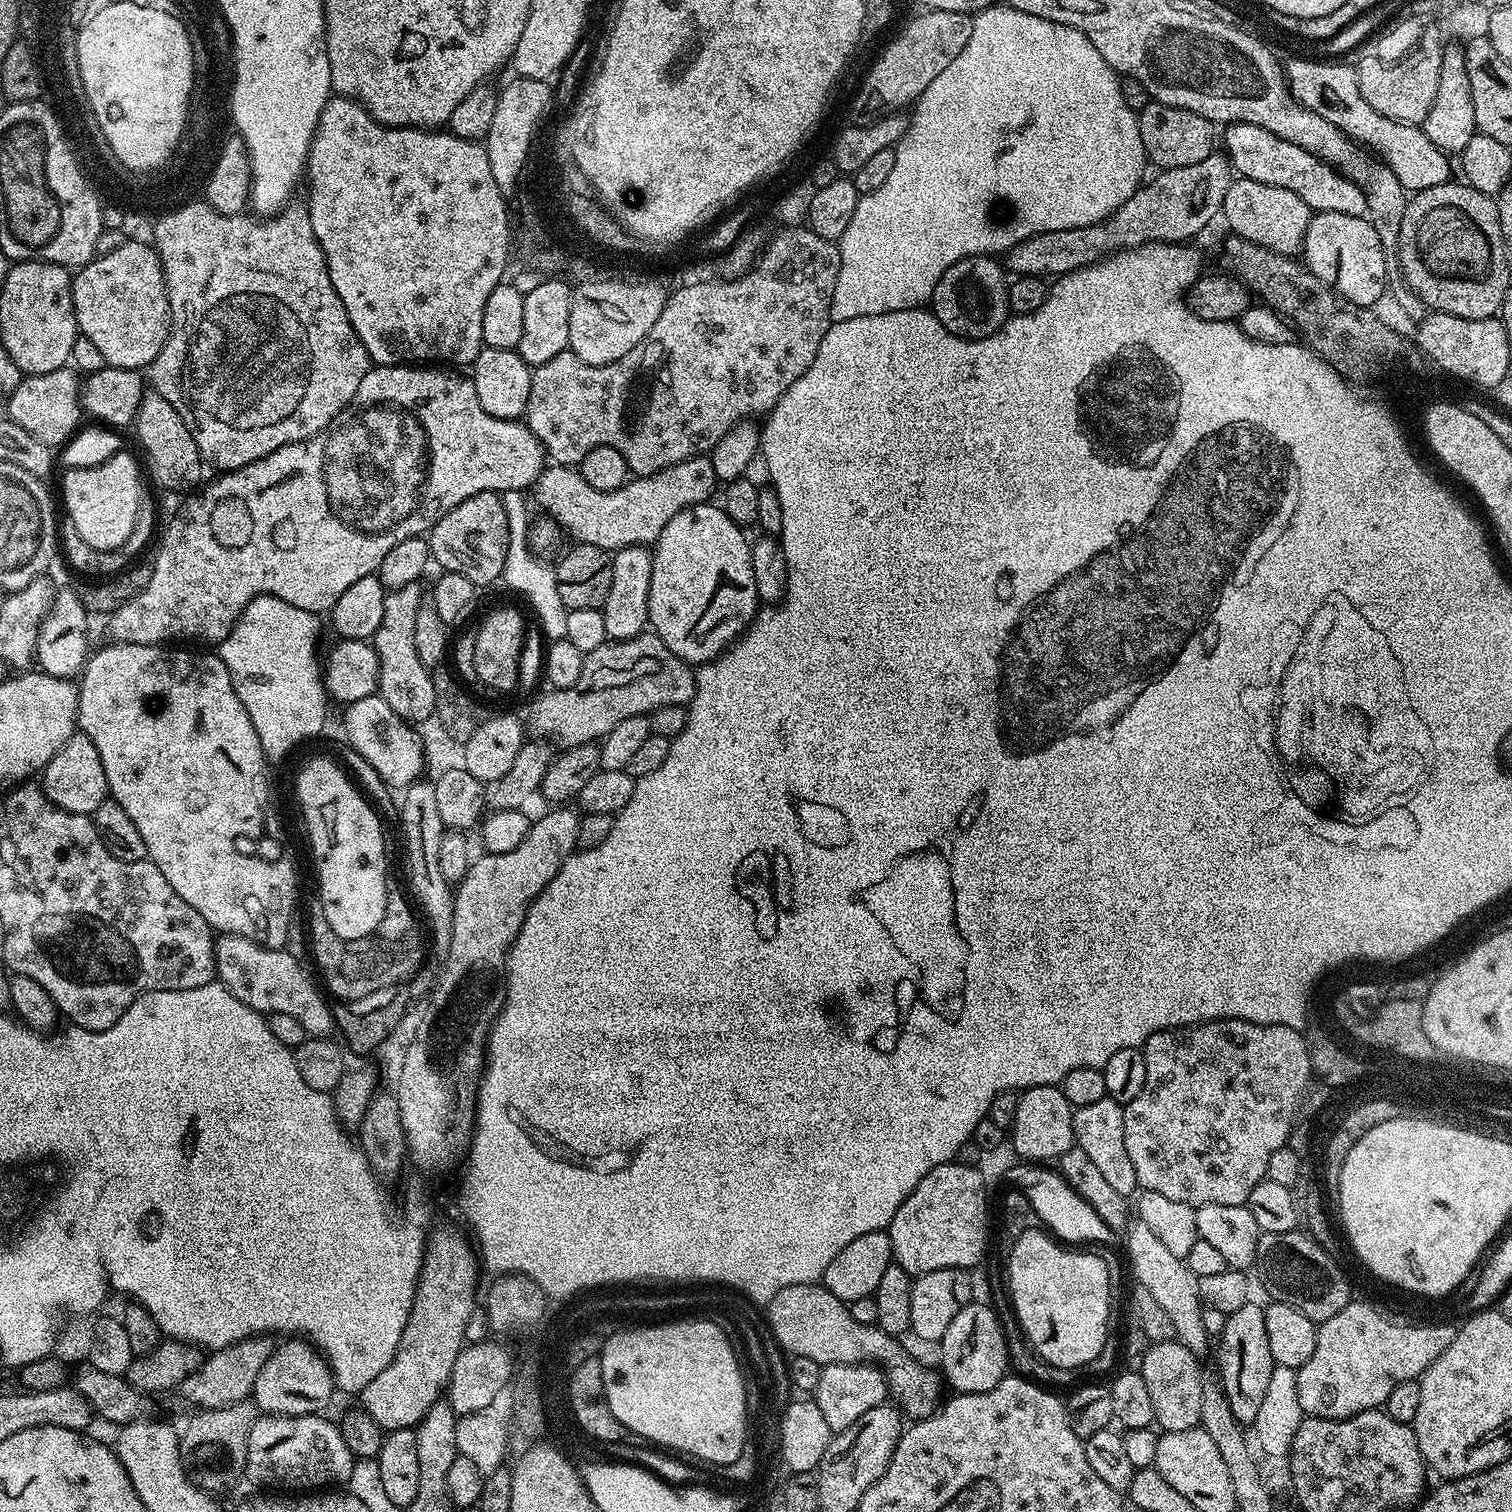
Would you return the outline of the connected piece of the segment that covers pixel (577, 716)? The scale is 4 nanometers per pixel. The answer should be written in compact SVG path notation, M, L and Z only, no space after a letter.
M641 634L629 640L608 640L598 650L587 653L582 684L583 687L548 690L533 702L530 728L540 735L537 737L553 736L560 746L599 741L625 718L648 716L662 706L691 704L696 693L696 674L668 649L662 638Z

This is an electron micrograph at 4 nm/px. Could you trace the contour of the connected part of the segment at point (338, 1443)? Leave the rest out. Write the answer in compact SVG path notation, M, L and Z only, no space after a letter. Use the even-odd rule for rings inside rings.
M261 1415L253 1422L249 1434L248 1460L244 1471L247 1479L261 1484L264 1490L324 1490L329 1486L347 1485L351 1478L354 1457L350 1446L342 1438L339 1427L323 1415L314 1416L265 1416Z

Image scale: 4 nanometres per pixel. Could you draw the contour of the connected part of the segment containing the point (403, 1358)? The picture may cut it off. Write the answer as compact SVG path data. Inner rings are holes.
M448 1228L429 1235L412 1313L406 1322L406 1330L402 1330L398 1350L394 1350L390 1366L386 1366L386 1370L382 1370L382 1374L358 1394L359 1407L368 1412L382 1430L415 1429L430 1406L445 1395L454 1362L466 1344L466 1326L478 1308L476 1283L482 1277L477 1249L465 1236Z

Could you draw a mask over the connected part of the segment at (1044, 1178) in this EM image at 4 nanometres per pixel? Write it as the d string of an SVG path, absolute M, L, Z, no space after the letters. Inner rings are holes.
M1016 1162L1016 1165L1009 1170L1008 1176L1012 1179L1011 1183L1020 1191L1026 1194L1026 1198L1030 1202L1030 1206L1034 1206L1034 1210L1038 1214L1041 1225L1057 1241L1063 1242L1068 1246L1092 1246L1096 1244L1108 1244L1112 1240L1112 1228L1096 1213L1097 1205L1090 1200L1083 1200L1076 1191L1068 1185L1067 1179L1063 1175L1059 1176L1056 1172L1051 1172L1051 1167L1037 1166L1032 1162Z

